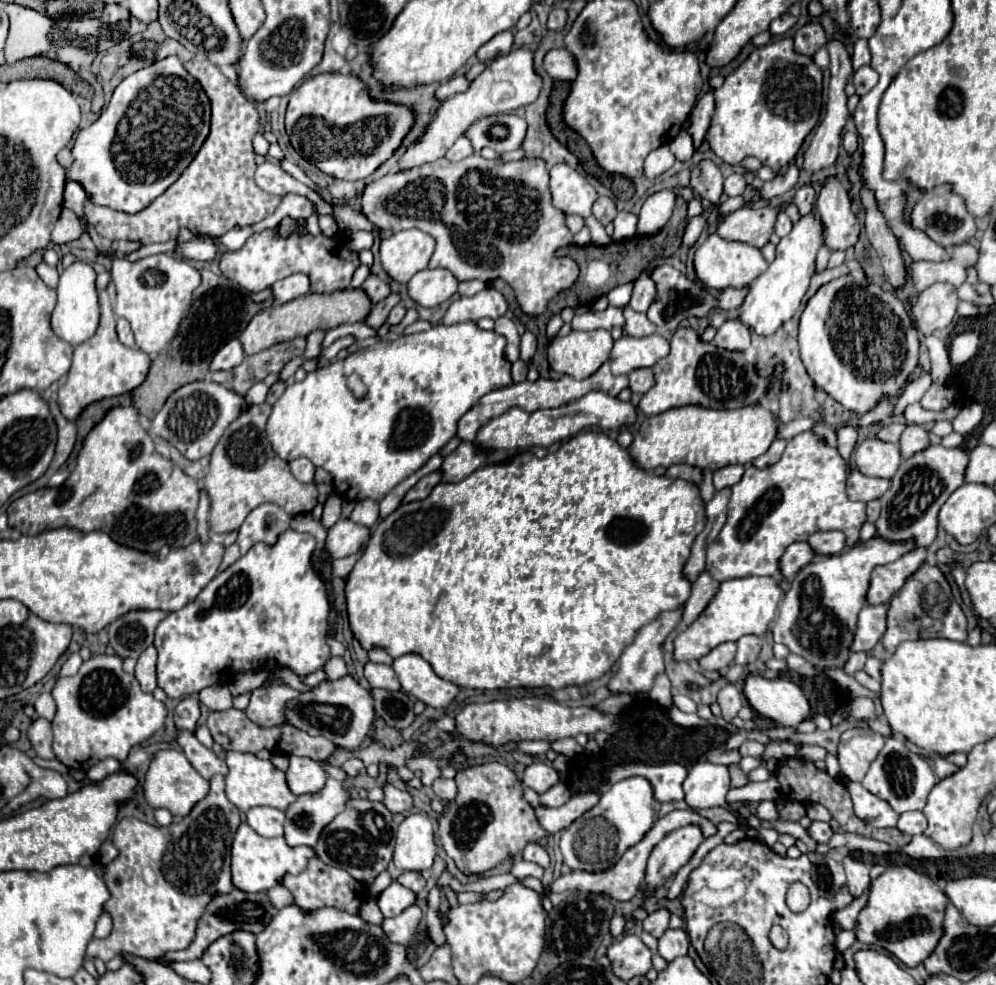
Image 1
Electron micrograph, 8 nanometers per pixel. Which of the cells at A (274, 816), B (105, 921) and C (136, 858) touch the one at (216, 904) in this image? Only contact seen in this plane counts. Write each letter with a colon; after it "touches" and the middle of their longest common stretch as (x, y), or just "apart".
A: apart
B: apart
C: touches (196, 925)

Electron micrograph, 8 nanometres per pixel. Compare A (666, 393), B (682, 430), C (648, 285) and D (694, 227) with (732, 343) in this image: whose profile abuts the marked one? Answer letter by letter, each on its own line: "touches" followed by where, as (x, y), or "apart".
A: touches (726, 349)
B: apart
C: apart
D: apart

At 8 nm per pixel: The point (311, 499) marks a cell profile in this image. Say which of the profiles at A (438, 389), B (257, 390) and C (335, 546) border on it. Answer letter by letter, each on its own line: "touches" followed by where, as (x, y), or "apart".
A: touches (269, 440)
B: touches (256, 404)
C: apart

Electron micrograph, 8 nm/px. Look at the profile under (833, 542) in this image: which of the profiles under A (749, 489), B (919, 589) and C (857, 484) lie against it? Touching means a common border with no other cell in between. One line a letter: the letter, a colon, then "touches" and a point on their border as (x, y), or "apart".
A: touches (830, 530)
B: apart
C: apart

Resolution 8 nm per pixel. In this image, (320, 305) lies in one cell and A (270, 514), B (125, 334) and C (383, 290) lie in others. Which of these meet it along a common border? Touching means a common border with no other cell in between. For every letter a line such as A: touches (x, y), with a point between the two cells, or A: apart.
A: apart
B: apart
C: touches (367, 295)

